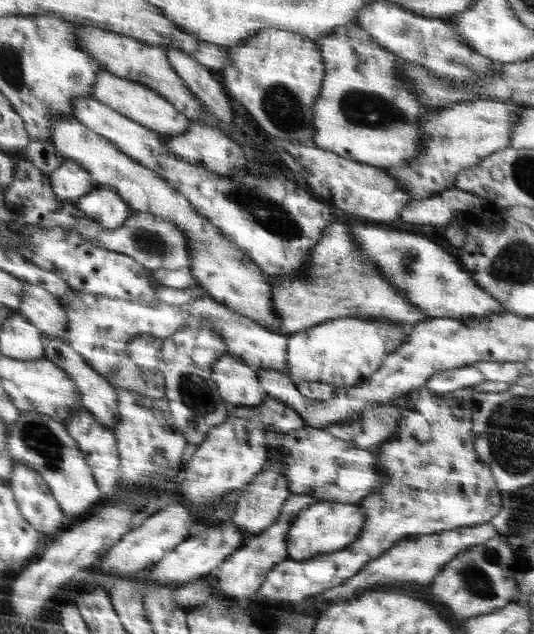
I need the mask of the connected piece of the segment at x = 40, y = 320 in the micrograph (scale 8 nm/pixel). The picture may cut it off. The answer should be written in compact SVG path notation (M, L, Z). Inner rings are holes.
M24 281L23 304L17 311L36 325L43 335L66 338L66 312L56 296L40 285Z

